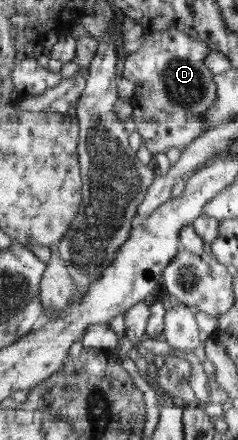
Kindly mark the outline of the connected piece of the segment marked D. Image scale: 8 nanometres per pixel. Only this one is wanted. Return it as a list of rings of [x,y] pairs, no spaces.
[[[164,29],[149,33],[144,39],[144,44],[135,53],[127,55],[123,64],[123,76],[135,85],[132,118],[140,139],[150,153],[166,154],[170,148],[185,151],[194,139],[204,136],[206,131],[214,127],[205,122],[205,118],[208,117],[205,114],[213,107],[217,97],[217,86],[213,79],[215,74],[205,63],[205,58],[211,52],[211,48],[205,42],[192,38],[182,30]]]

